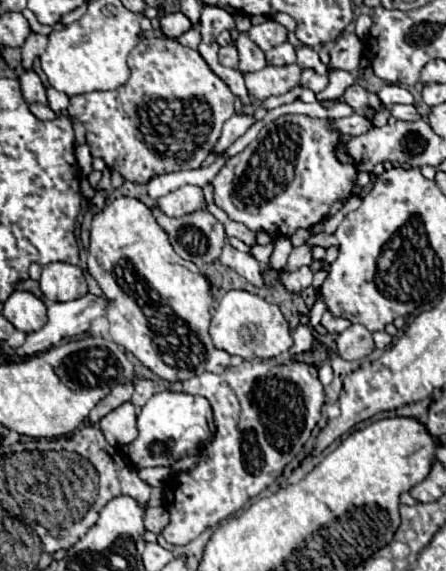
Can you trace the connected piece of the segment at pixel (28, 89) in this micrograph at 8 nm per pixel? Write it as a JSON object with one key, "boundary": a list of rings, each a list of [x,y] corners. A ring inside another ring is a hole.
{"boundary":[[[23,72],[19,76],[21,82],[21,90],[23,96],[29,104],[45,104],[47,106],[47,96],[45,96],[45,86],[39,80],[39,76],[35,72]]]}

